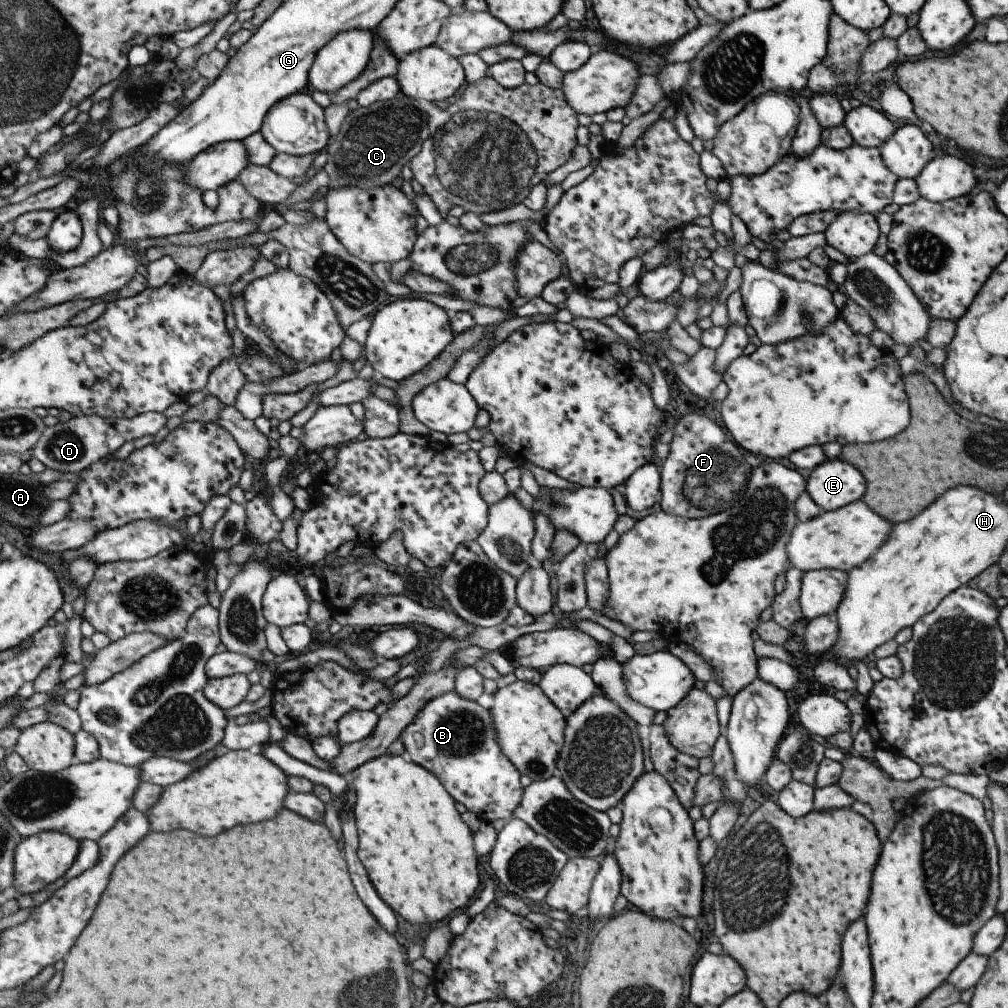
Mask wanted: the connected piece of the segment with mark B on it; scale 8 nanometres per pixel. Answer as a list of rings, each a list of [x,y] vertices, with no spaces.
[[[453,691],[439,694],[421,706],[421,710],[401,732],[399,740],[406,759],[433,774],[453,801],[461,803],[480,821],[492,823],[493,820],[500,819],[507,822],[512,817],[513,808],[516,808],[521,800],[520,775],[517,768],[513,768],[513,764],[510,764],[497,748],[493,724],[489,722],[489,710],[481,708],[475,701],[457,696]]]

